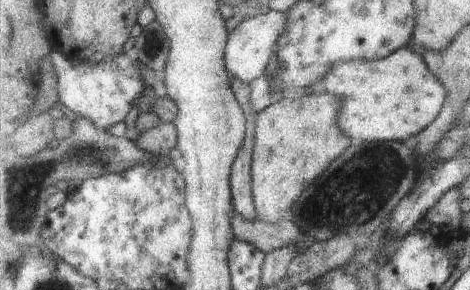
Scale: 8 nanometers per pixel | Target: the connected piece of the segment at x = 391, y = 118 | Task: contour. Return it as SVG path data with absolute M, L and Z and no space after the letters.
M404 47L389 57L373 60L349 60L337 62L327 77L313 84L312 90L317 93L332 93L344 96L344 108L340 112L342 130L352 138L362 140L408 140L428 129L445 109L449 100L449 90L434 74L424 56Z

